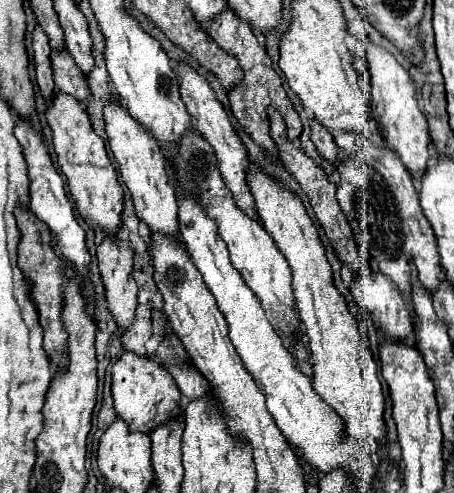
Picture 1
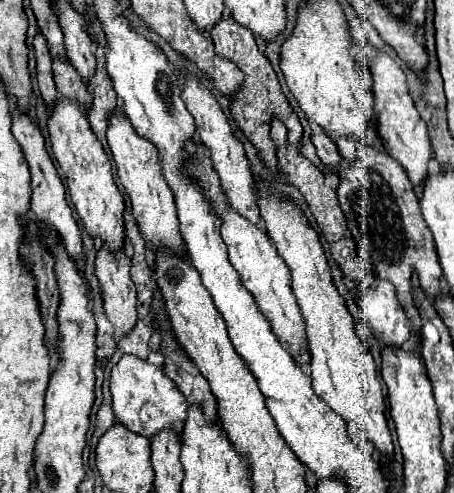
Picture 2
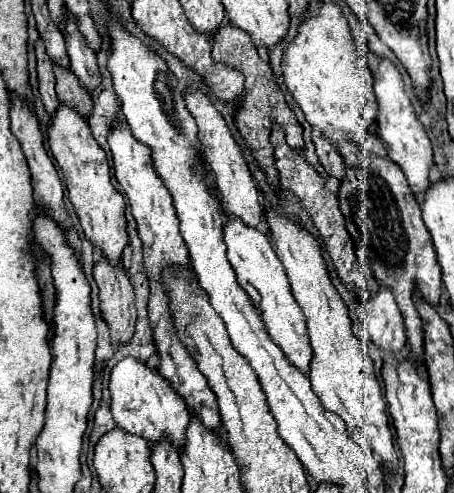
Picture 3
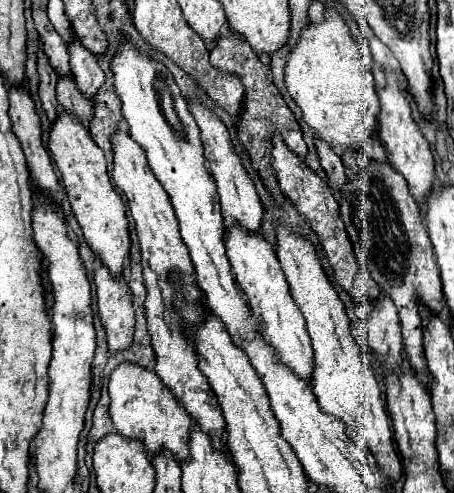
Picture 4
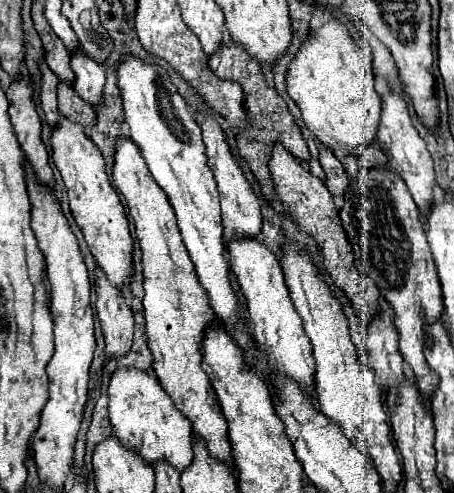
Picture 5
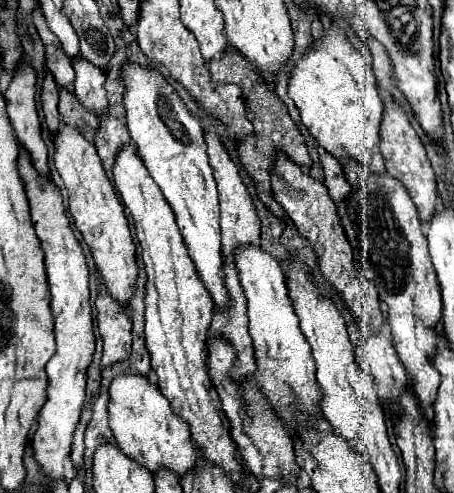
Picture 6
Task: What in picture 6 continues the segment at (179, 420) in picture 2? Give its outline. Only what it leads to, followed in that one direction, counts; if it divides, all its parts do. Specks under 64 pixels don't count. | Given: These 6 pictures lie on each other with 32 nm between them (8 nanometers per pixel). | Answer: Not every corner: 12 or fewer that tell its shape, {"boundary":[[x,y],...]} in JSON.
{"boundary":[[122,372],[108,392],[122,452],[182,476],[188,426],[148,376]]}

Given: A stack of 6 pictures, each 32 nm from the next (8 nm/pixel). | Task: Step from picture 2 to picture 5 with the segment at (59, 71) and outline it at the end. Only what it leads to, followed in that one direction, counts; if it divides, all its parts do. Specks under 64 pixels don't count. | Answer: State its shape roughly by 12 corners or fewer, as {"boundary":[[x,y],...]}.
{"boundary":[[58,84],[62,116],[90,128],[94,108],[80,100],[72,84]]}

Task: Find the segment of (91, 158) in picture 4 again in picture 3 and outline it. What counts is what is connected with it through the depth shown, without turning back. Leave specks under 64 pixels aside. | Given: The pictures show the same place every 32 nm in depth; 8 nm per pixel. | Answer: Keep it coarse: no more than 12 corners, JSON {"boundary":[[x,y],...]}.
{"boundary":[[58,104],[50,150],[86,238],[118,264],[126,204],[88,122]]}

